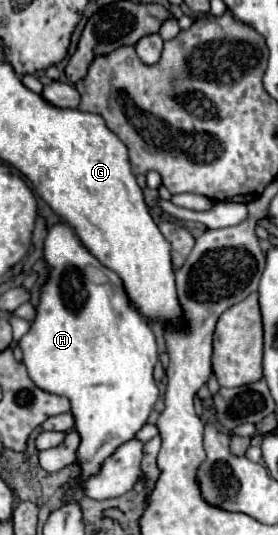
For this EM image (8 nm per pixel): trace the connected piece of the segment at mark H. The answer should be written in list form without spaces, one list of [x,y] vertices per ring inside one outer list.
[[[60,222],[52,226],[44,240],[44,258],[52,268],[52,274],[42,288],[38,314],[20,340],[20,350],[24,354],[24,364],[32,382],[58,396],[66,396],[72,404],[72,414],[76,418],[76,430],[82,438],[78,448],[78,462],[82,464],[82,474],[90,476],[100,470],[100,464],[124,442],[132,440],[136,432],[146,424],[156,400],[158,386],[154,382],[154,364],[158,362],[156,340],[146,322],[146,318],[130,302],[122,280],[118,274],[102,266],[78,240],[78,236]]]

